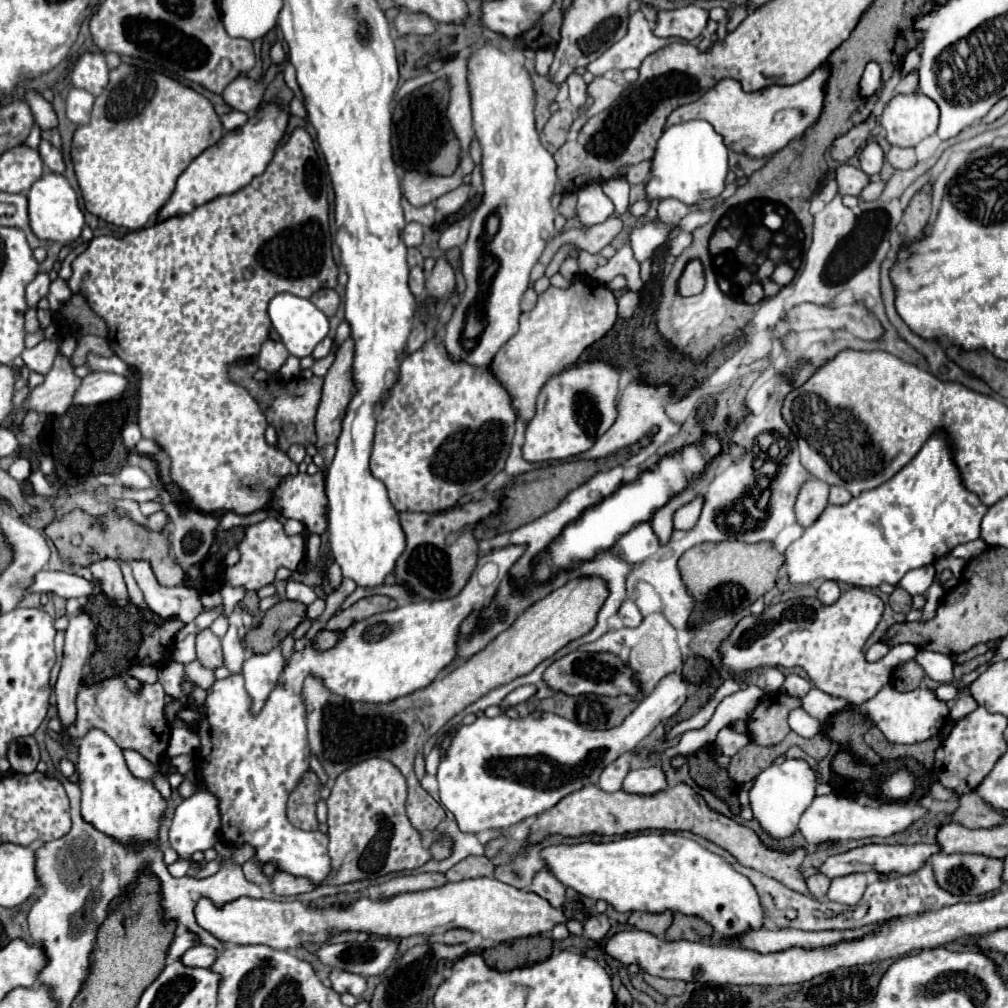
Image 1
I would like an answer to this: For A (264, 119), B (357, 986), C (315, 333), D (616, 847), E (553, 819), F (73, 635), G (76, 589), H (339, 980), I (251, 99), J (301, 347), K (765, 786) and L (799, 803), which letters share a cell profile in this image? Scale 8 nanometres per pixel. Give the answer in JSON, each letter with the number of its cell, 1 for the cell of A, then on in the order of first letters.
{"A":1,"B":2,"C":3,"D":4,"E":5,"F":6,"G":7,"H":2,"I":8,"J":3,"K":9,"L":9}

